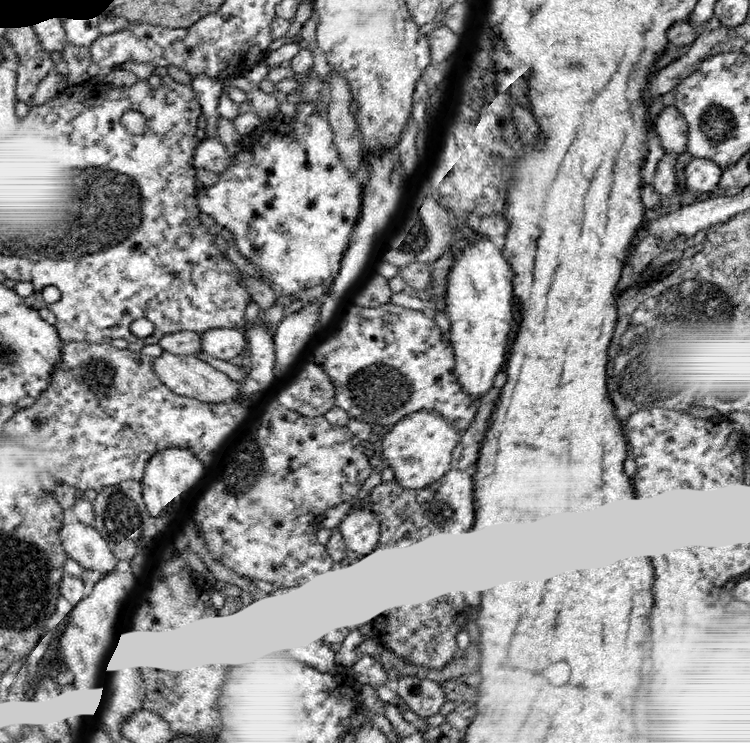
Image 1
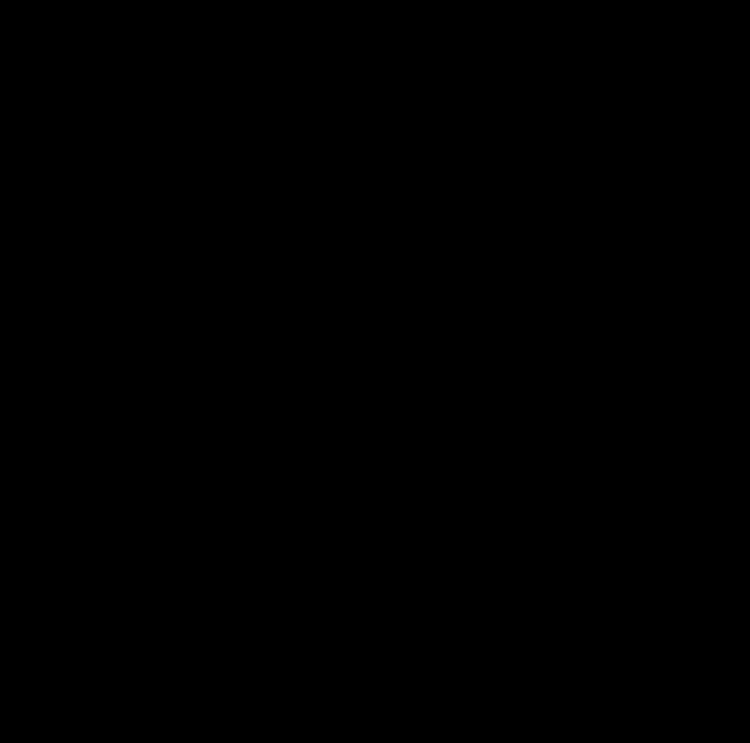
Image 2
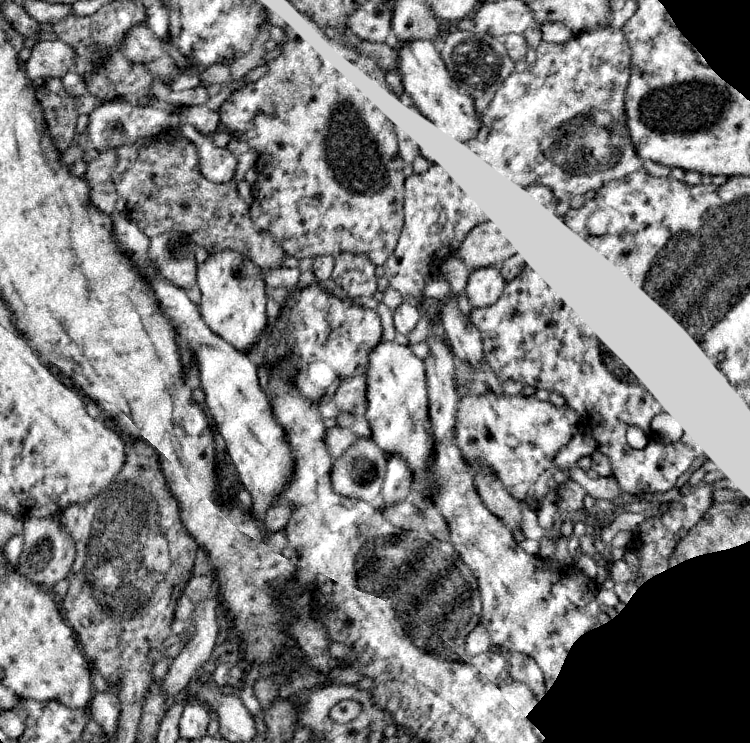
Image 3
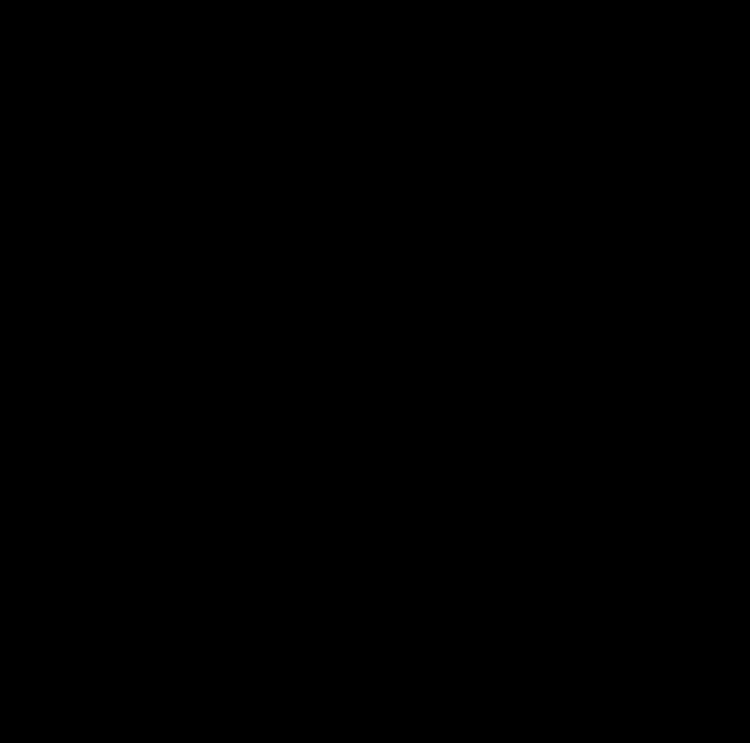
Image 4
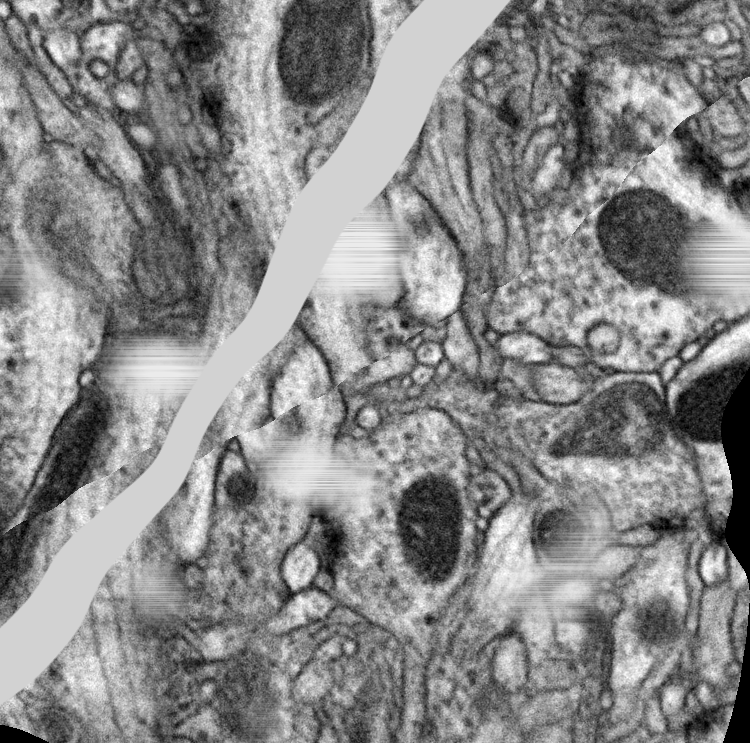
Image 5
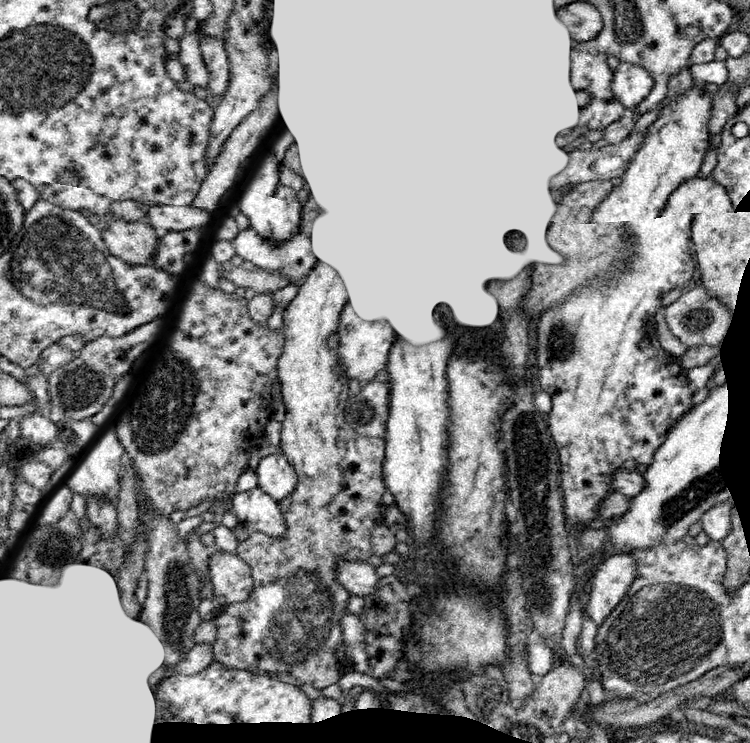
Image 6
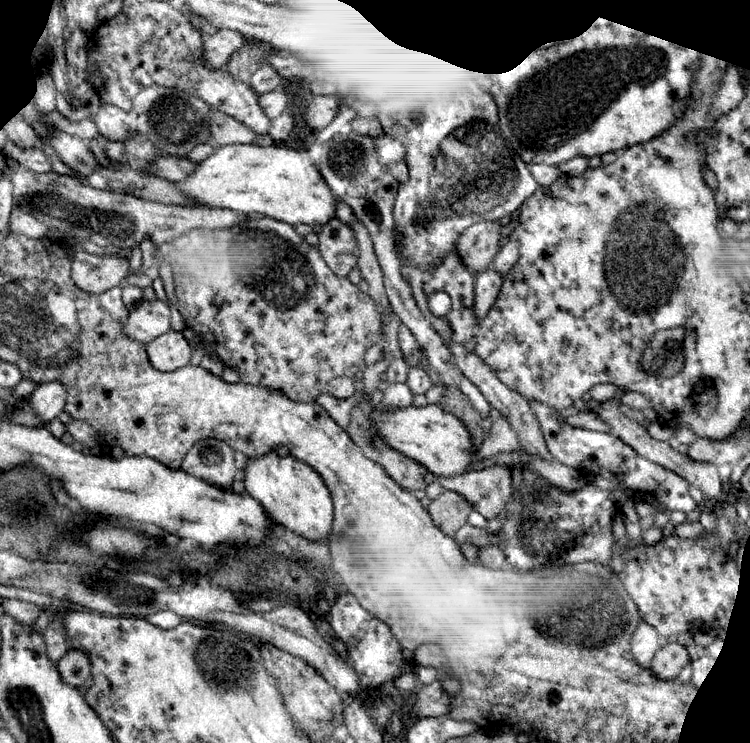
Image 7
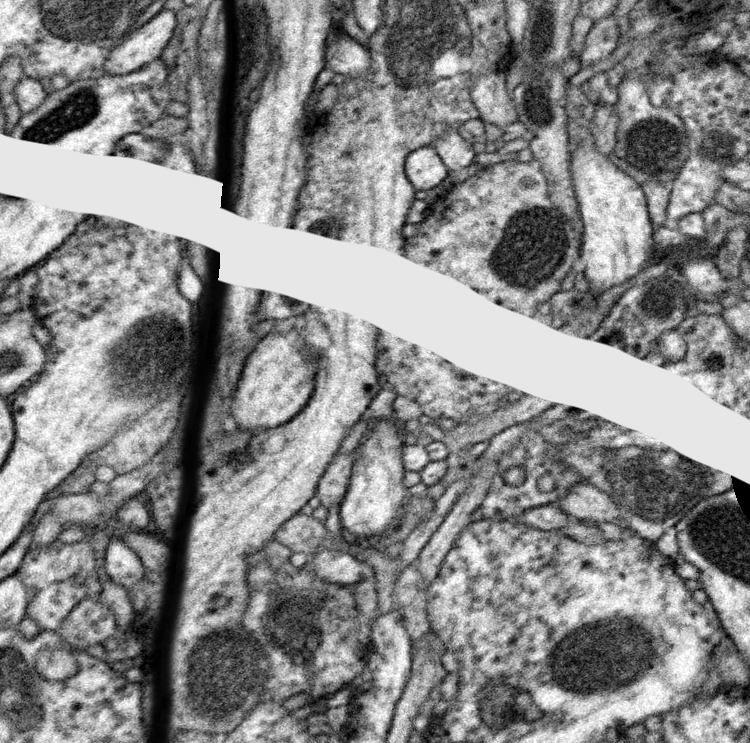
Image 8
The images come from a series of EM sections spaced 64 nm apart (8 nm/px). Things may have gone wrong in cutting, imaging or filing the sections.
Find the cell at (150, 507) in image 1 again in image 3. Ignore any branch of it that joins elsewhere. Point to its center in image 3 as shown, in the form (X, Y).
(424, 80)

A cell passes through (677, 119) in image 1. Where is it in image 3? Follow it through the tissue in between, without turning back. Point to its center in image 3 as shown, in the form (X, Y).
(236, 726)

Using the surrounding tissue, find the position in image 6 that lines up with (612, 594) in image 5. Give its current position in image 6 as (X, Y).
(4, 427)

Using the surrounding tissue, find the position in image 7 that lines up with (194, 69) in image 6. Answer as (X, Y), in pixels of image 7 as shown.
(600, 403)

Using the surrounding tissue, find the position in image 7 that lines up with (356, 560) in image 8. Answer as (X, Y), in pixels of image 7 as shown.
(489, 467)

